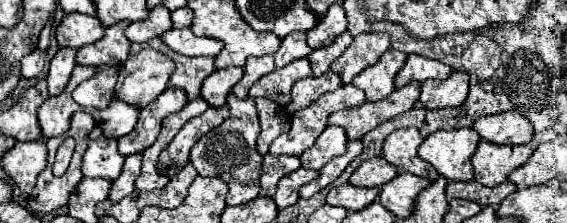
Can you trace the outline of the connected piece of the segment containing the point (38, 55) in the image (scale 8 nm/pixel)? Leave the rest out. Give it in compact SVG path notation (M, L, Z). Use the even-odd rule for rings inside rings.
M33 50L27 58L21 60L21 74L25 78L35 78L43 72L43 66L45 66L45 52Z

